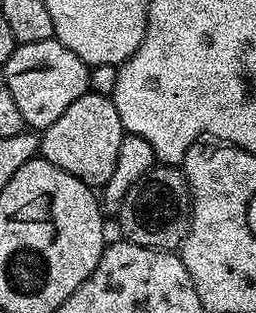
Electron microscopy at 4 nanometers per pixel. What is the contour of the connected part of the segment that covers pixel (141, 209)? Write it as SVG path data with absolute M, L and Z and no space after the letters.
M155 166L132 182L128 194L124 194L122 203L117 205L116 217L125 239L133 244L163 250L177 249L190 224L190 187L181 167Z

